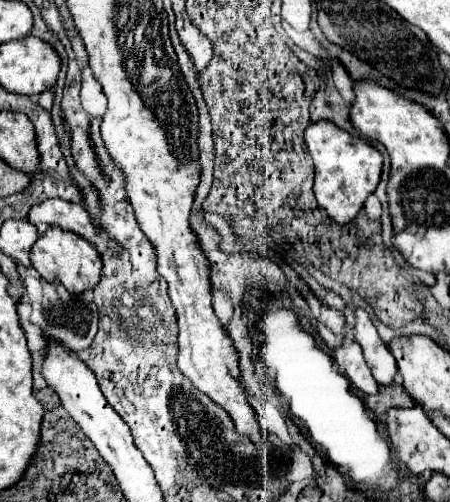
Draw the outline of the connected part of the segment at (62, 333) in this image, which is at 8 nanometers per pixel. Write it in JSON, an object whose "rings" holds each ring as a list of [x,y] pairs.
{"rings":[[[18,263],[18,273],[22,275],[22,283],[24,283],[22,301],[32,307],[30,323],[38,325],[46,335],[54,337],[56,341],[66,345],[70,351],[86,349],[96,337],[98,325],[100,325],[100,315],[98,315],[96,303],[92,301],[92,291],[72,295],[62,287],[62,283],[44,281],[34,267],[24,267],[22,263]]]}

